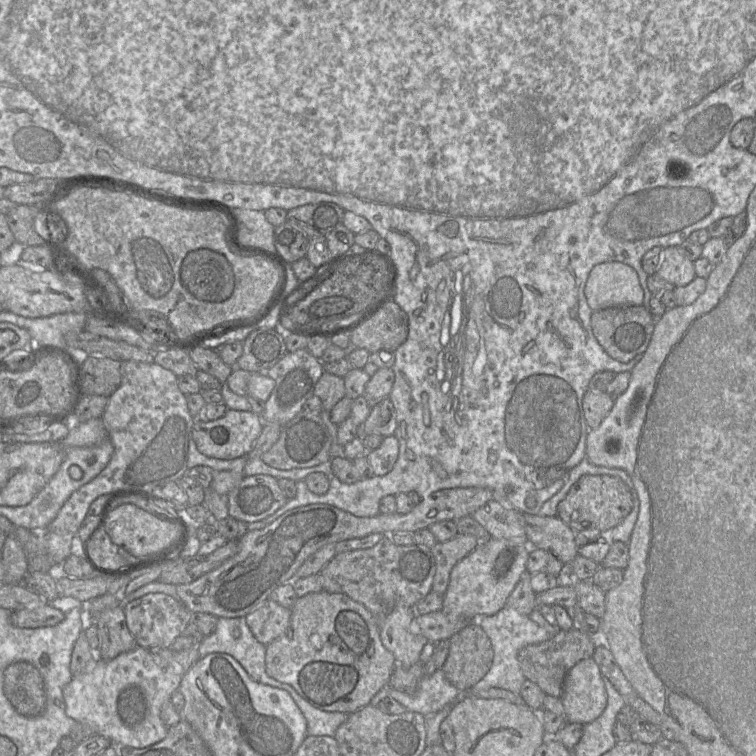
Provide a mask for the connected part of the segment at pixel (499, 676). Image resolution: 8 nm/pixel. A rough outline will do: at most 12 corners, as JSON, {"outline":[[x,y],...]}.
{"outline":[[505,606],[478,624],[491,641],[488,673],[469,691],[519,694],[527,645],[554,635]]}

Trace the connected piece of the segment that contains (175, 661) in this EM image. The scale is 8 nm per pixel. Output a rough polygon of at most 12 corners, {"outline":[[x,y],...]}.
{"outline":[[137,645],[64,687],[65,713],[117,747],[156,744],[199,659]]}

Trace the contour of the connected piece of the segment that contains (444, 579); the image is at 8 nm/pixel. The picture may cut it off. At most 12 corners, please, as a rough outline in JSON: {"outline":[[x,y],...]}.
{"outline":[[458,533],[431,548],[432,591],[445,594],[453,567],[480,541]]}

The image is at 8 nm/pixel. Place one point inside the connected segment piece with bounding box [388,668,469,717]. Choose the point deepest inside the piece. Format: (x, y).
(434, 692)

